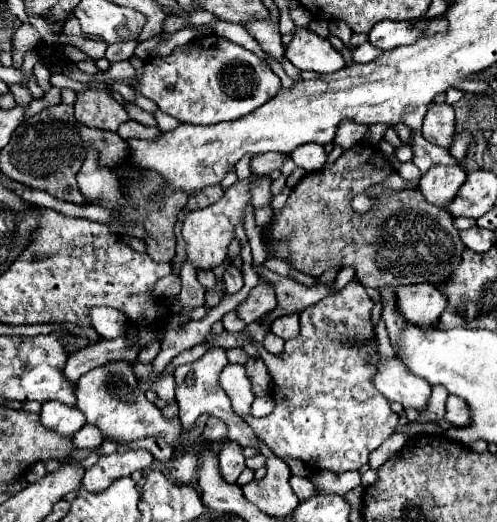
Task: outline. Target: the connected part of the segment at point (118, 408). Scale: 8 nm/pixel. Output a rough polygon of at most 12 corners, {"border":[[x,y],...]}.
{"border":[[129,361],[75,383],[77,407],[119,445],[163,437],[181,421],[145,399]]}

